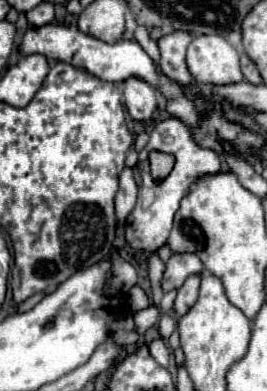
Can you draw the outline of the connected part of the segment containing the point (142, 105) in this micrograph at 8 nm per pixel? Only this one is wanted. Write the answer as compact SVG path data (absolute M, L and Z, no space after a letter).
M129 78L123 90L124 105L133 120L149 120L157 108L157 92L139 78Z

